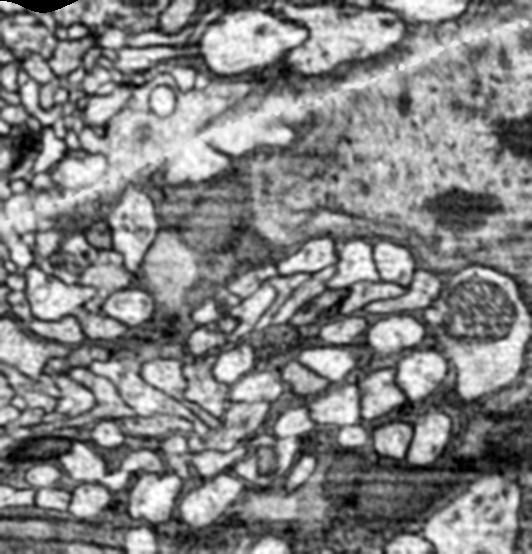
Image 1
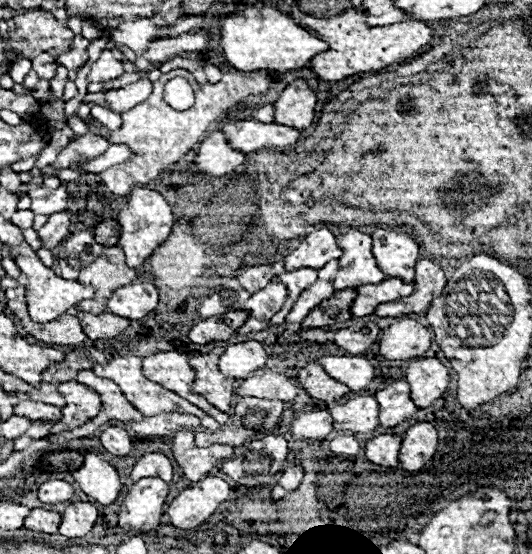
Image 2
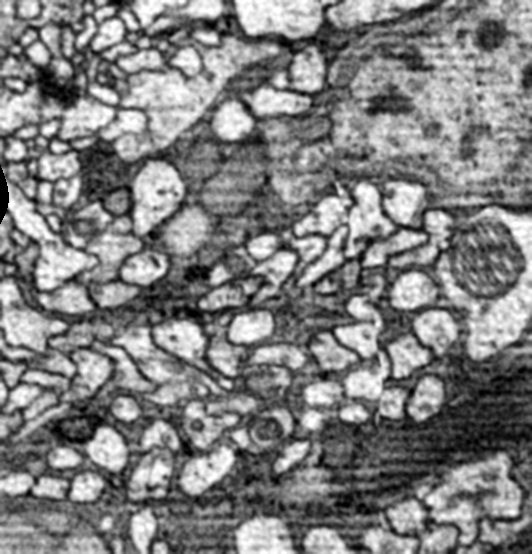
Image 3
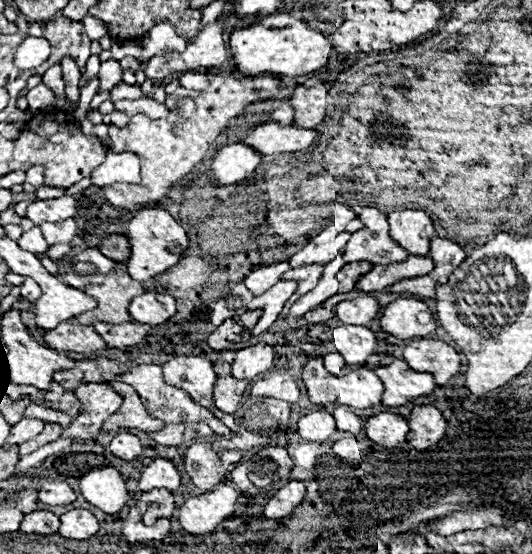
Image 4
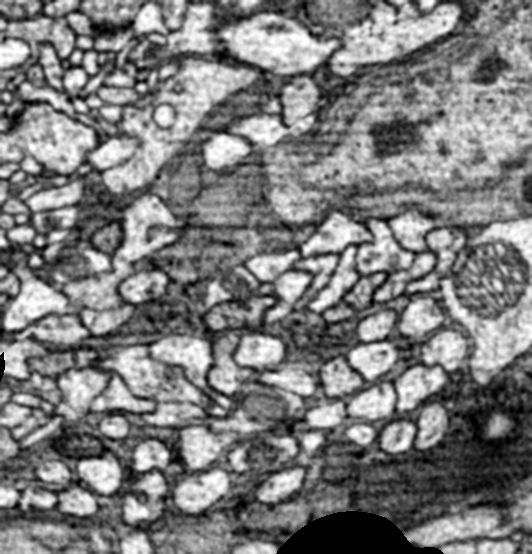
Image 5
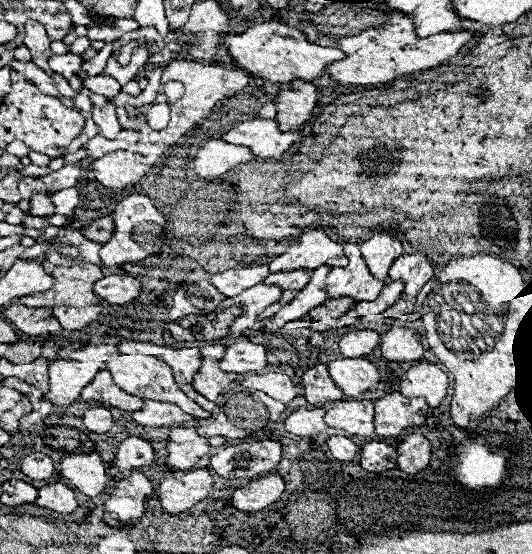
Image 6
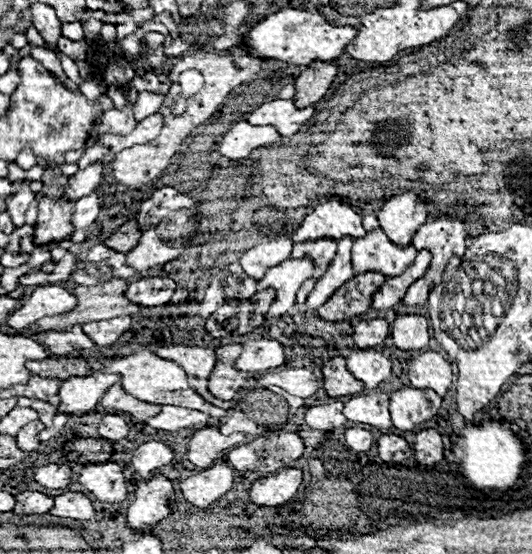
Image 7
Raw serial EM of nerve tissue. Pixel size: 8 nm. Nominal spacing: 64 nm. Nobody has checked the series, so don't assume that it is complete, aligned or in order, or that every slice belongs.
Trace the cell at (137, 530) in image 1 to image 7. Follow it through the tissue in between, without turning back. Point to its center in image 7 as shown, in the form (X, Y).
(148, 549)

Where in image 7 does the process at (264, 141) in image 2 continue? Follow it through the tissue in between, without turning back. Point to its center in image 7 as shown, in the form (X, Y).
(281, 114)

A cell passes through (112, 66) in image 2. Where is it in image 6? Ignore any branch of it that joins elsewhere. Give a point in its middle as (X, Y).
(82, 44)

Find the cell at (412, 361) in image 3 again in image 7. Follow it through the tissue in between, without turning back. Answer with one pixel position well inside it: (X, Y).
(411, 406)

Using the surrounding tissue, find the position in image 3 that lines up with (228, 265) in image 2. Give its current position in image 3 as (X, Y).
(236, 234)

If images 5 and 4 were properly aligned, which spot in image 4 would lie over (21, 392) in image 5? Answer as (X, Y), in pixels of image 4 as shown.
(39, 404)

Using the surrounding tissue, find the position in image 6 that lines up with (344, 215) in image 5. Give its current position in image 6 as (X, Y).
(319, 238)

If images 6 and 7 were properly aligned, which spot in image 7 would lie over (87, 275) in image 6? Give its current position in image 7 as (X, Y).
(112, 288)

